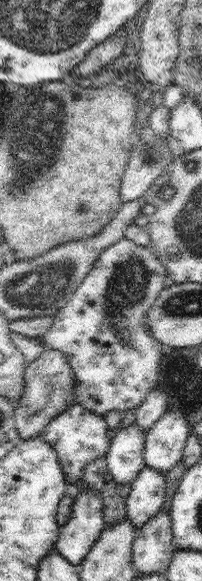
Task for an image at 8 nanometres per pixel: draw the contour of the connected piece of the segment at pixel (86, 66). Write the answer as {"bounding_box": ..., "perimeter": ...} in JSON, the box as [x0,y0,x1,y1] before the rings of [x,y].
{"bounding_box":[77,28,127,77],"perimeter":[[[119,28],[86,55],[86,58],[77,66],[77,73],[83,75],[83,77],[89,77],[97,69],[101,69],[103,65],[117,59],[121,55],[123,47],[125,47],[125,39],[127,39],[125,29]]]}

